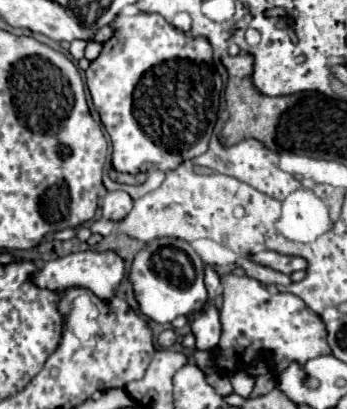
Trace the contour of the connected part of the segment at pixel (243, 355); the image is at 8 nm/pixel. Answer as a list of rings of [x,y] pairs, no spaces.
[[[225,275],[221,277],[221,283],[223,333],[215,349],[215,367],[219,371],[231,375],[239,369],[253,365],[255,361],[267,361],[271,373],[279,377],[277,371],[281,373],[291,363],[305,365],[309,359],[331,355],[327,343],[327,327],[323,319],[315,311],[311,311],[299,297],[293,297],[291,293],[273,291],[249,277]]]

